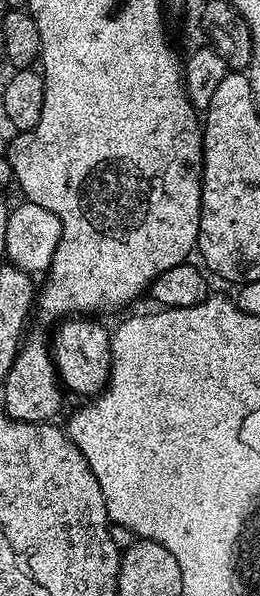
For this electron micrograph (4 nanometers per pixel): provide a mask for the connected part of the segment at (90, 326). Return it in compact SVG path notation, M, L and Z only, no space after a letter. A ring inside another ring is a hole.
M69 317L55 324L56 332L50 338L52 360L61 384L76 395L95 397L108 385L112 372L112 336L96 317Z

